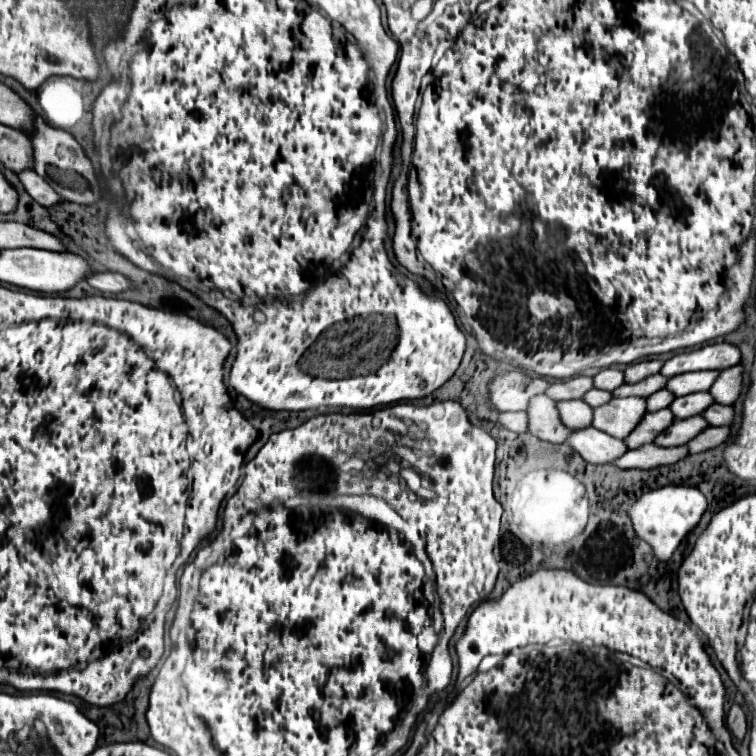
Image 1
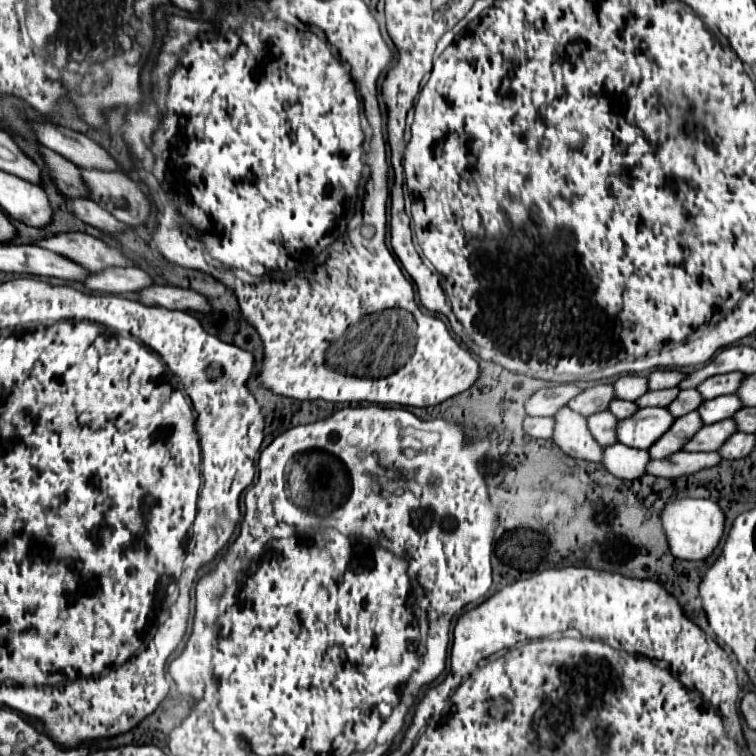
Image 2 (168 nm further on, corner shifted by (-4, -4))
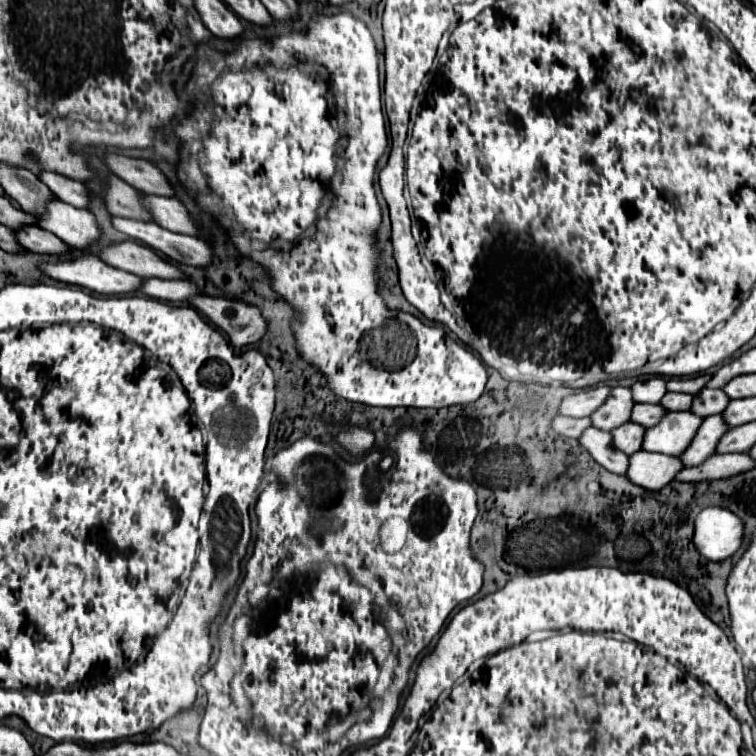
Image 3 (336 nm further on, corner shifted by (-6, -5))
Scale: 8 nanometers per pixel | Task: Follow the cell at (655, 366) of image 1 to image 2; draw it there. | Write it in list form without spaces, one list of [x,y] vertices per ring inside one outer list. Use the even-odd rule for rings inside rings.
[[[654,370],[648,376],[648,386],[650,390],[664,390],[664,388],[674,388],[684,380],[684,374],[680,370]]]

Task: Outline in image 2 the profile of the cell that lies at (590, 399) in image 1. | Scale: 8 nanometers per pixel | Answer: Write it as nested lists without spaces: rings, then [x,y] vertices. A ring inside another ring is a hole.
[[[616,398],[616,404],[610,404],[610,412],[618,418],[618,420],[622,420],[624,416],[628,416],[628,414],[632,414],[632,412],[636,412],[638,410],[638,404],[636,402],[624,402],[624,400],[618,400]]]

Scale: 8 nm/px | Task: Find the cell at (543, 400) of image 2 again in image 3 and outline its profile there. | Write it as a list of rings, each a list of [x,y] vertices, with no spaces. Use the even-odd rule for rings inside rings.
[[[592,387],[592,389],[578,391],[574,395],[568,395],[560,401],[558,413],[566,417],[588,417],[594,409],[598,409],[598,405],[602,405],[608,393],[610,393],[610,387]]]

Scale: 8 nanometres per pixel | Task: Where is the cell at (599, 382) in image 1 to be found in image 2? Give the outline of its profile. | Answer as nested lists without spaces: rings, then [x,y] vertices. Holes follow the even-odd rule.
[[[636,374],[620,376],[618,382],[614,384],[614,390],[616,390],[616,398],[638,400],[640,396],[644,396],[644,392],[648,392],[648,378]]]

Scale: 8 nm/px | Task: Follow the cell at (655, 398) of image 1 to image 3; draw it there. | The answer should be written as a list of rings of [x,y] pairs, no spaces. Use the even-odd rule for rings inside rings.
[[[702,389],[698,395],[694,395],[690,411],[700,417],[718,415],[722,413],[722,409],[726,409],[726,401],[730,399],[726,397],[726,393],[722,393],[722,389]]]

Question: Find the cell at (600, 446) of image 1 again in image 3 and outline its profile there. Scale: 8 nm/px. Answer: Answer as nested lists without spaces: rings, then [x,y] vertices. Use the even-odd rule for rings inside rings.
[[[636,451],[628,457],[628,471],[626,477],[648,491],[662,489],[674,479],[674,473],[682,469],[682,463],[676,457],[660,455],[660,453],[648,453],[648,451]]]

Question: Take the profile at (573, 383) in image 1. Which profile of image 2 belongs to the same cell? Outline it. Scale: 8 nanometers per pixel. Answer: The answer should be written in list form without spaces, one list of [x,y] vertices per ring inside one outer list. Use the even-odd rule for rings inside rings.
[[[598,384],[592,388],[586,388],[582,394],[578,394],[574,400],[570,400],[570,408],[582,416],[592,416],[596,412],[608,410],[610,402],[614,400],[614,388],[610,384]]]

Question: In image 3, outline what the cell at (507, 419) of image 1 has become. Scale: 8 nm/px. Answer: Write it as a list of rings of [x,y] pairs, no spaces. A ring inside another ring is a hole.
[[[554,417],[552,423],[550,423],[552,431],[562,435],[562,437],[580,437],[582,429],[590,427],[590,417],[584,417],[584,419],[572,419],[572,417]]]

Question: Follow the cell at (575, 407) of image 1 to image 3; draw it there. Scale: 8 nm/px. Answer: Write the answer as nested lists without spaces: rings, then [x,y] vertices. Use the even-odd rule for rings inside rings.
[[[622,423],[618,429],[612,429],[610,435],[612,435],[612,445],[616,449],[620,449],[622,453],[636,453],[640,451],[640,443],[642,443],[642,433],[644,433],[644,427],[638,425],[638,423]]]

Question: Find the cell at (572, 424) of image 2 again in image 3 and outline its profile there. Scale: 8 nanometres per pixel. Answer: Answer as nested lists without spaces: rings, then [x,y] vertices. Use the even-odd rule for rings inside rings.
[[[588,427],[580,437],[578,437],[580,447],[584,447],[592,459],[602,465],[604,469],[624,475],[626,473],[626,461],[628,455],[626,453],[618,453],[618,449],[614,449],[614,445],[610,445],[610,435],[608,431],[600,431],[594,427]]]

